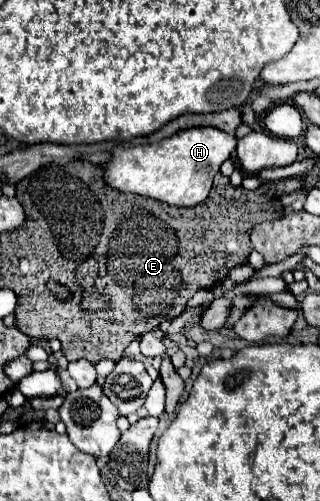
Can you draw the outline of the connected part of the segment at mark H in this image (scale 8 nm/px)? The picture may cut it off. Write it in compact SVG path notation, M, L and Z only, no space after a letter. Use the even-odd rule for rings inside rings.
M190 128L154 144L114 148L112 162L104 166L106 182L120 192L148 196L170 206L196 206L208 198L212 178L220 172L222 162L228 160L234 150L236 136L220 132L218 128Z

